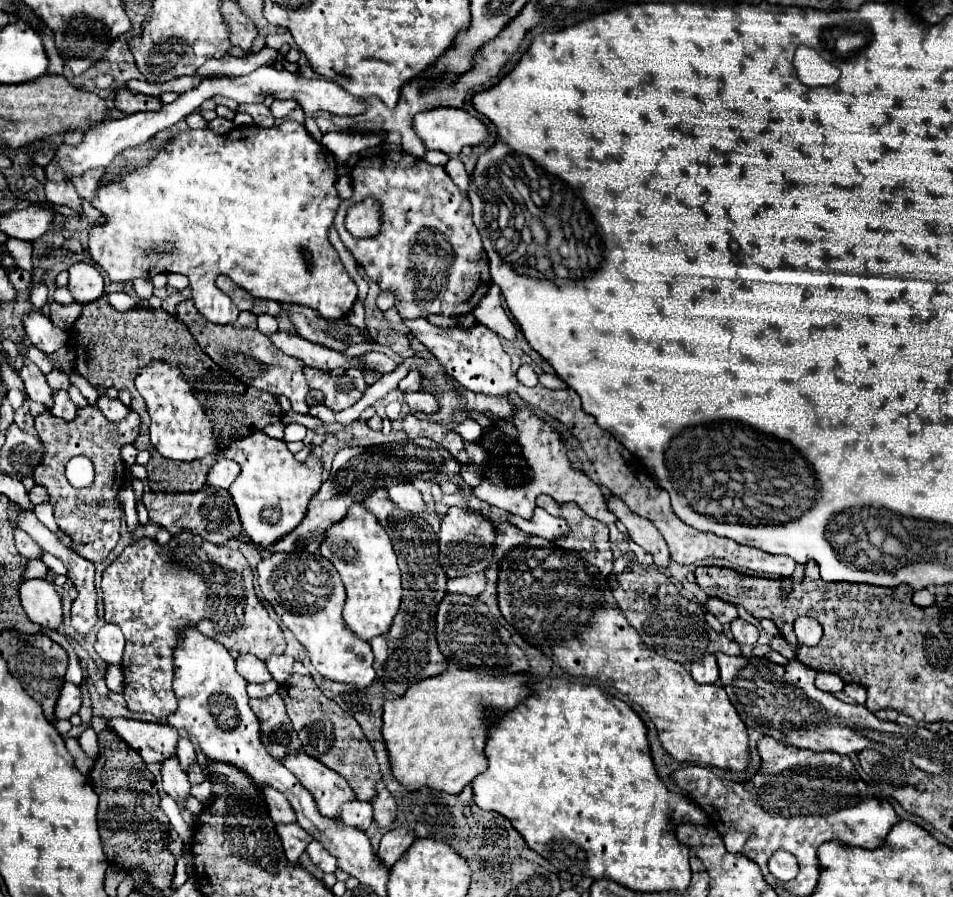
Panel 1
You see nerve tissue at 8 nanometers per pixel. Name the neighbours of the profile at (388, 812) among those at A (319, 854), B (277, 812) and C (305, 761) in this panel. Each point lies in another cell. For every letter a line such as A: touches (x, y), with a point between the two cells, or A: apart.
A: apart
B: apart
C: apart

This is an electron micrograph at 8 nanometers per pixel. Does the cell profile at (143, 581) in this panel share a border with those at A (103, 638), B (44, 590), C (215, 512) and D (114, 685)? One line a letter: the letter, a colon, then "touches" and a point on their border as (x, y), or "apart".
A: touches (124, 638)
B: apart
C: touches (198, 534)
D: touches (123, 678)

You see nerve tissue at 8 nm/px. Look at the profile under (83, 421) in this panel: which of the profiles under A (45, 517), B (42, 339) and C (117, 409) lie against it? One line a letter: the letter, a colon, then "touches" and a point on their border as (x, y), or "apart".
A: touches (53, 515)
B: apart
C: touches (108, 419)

